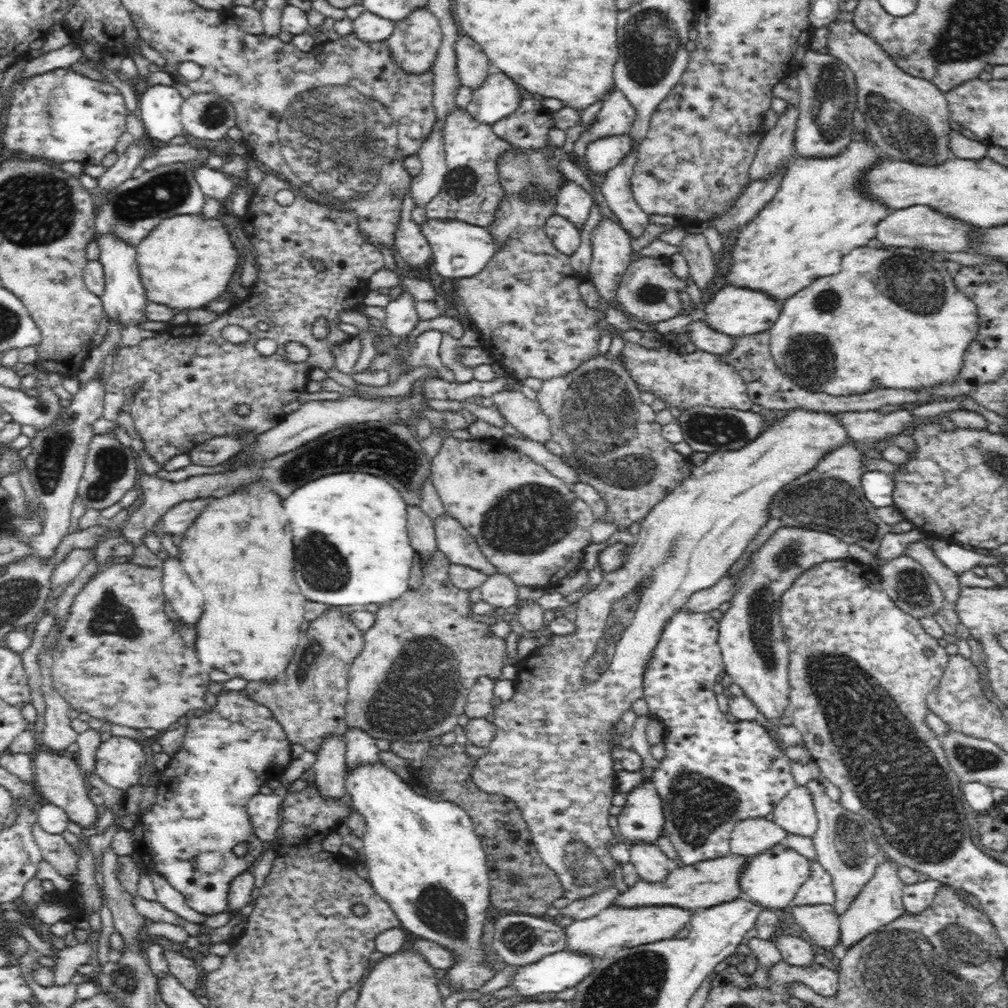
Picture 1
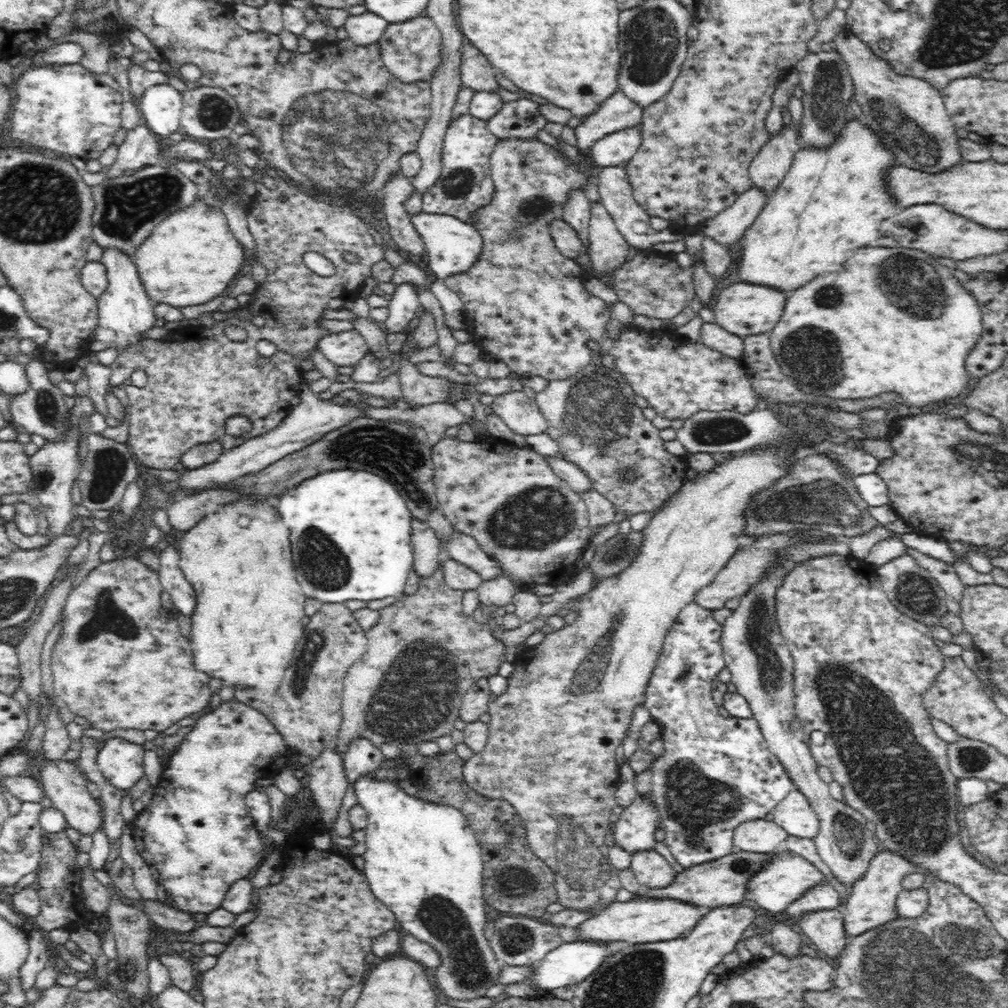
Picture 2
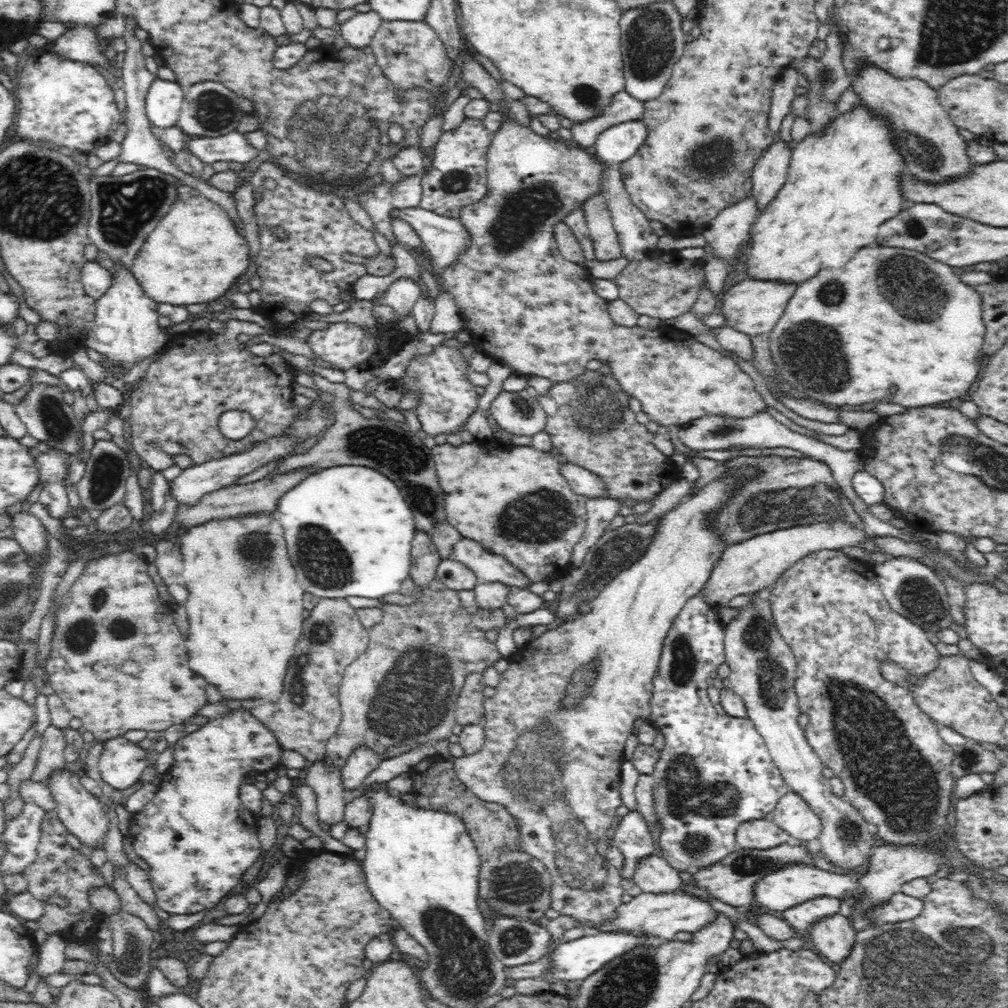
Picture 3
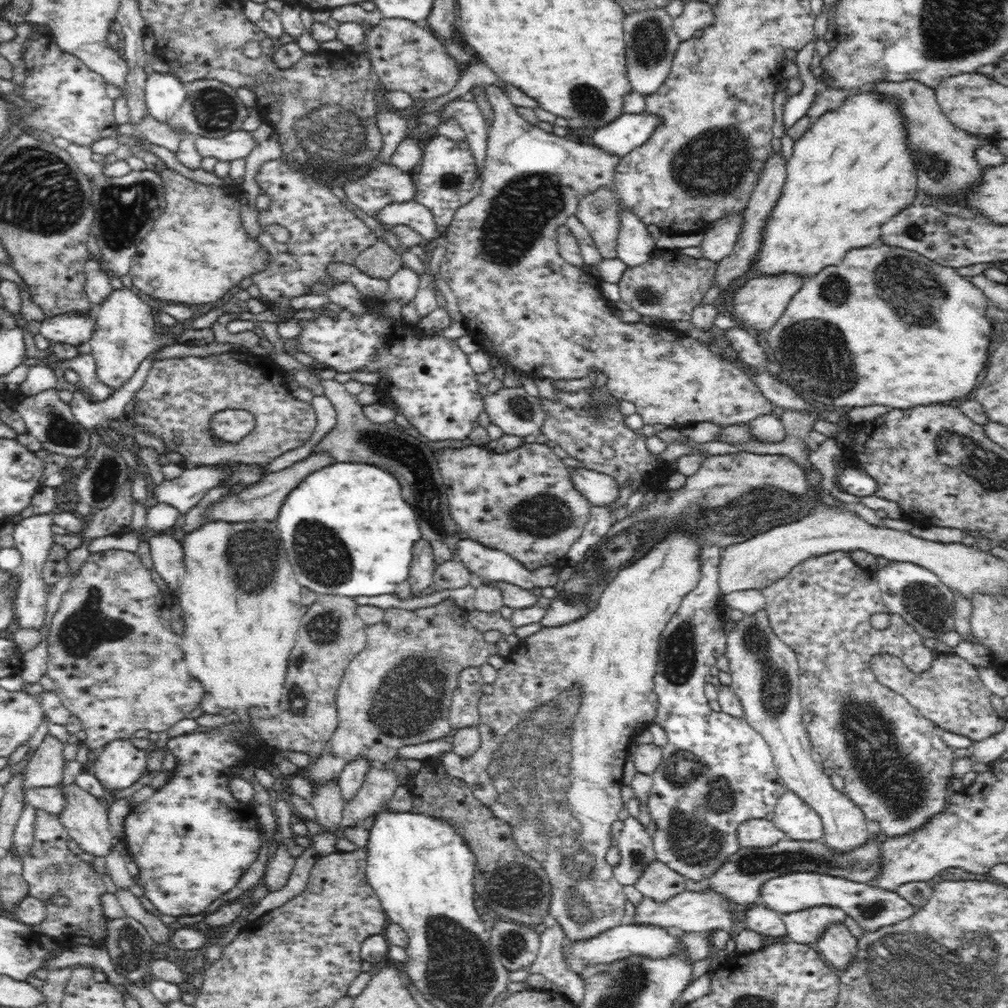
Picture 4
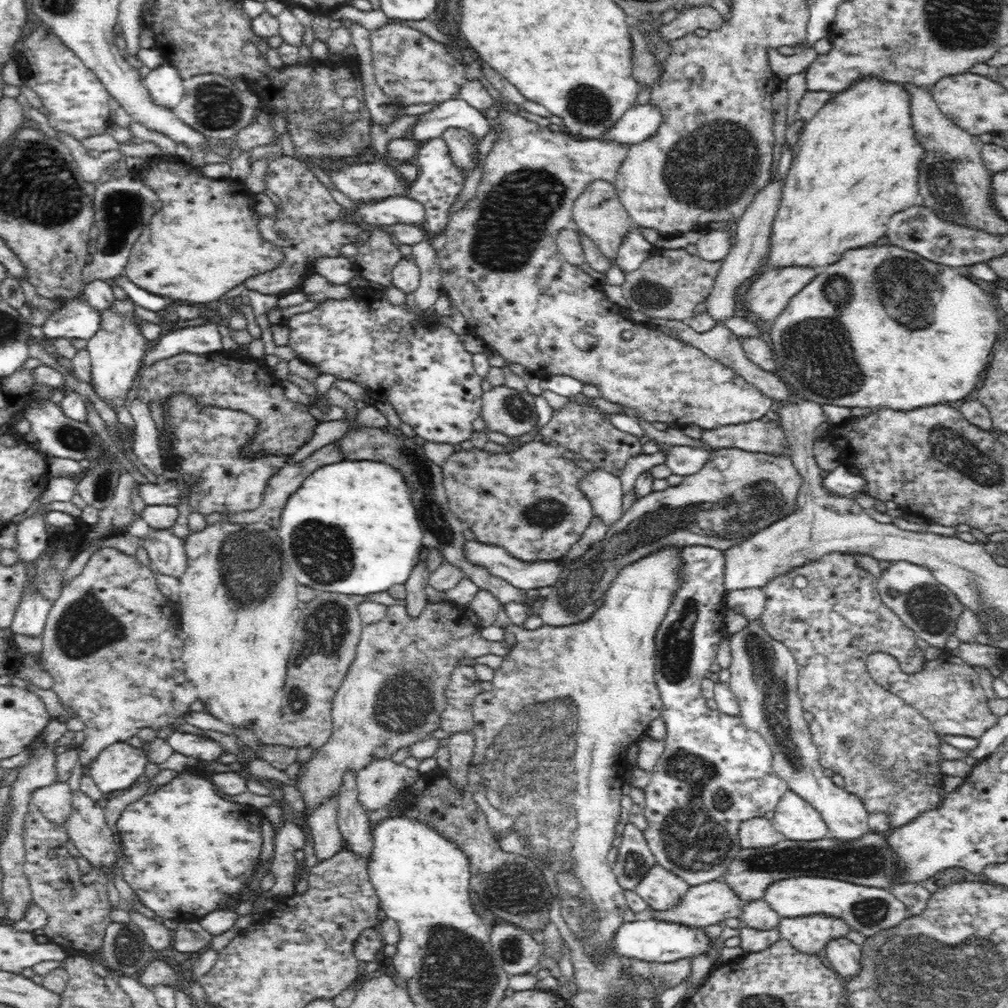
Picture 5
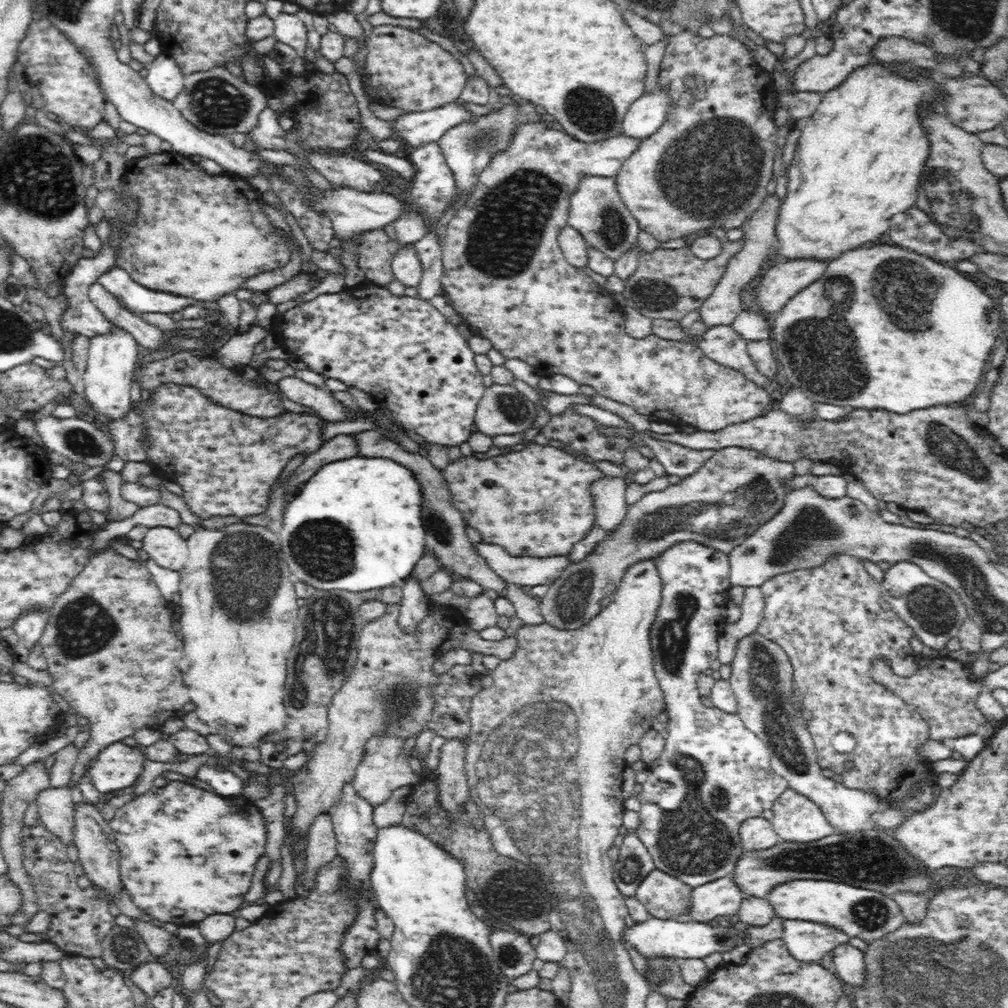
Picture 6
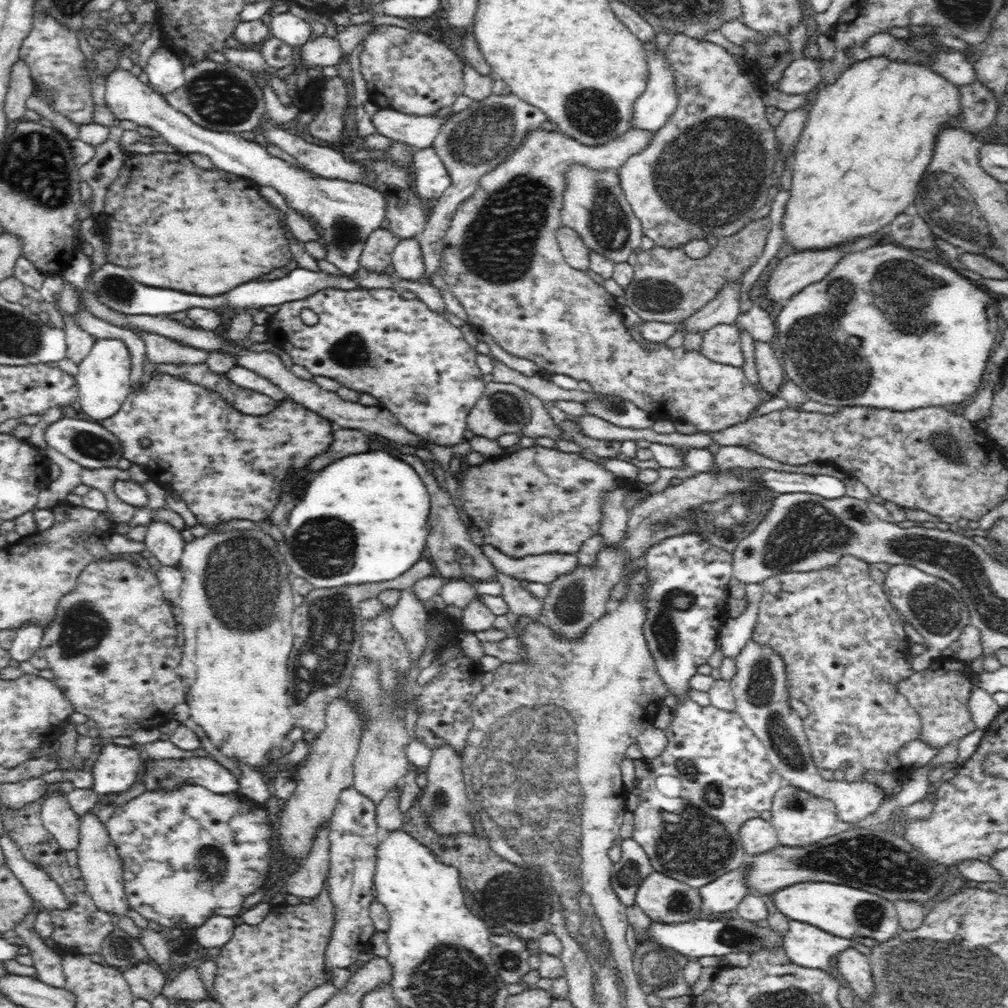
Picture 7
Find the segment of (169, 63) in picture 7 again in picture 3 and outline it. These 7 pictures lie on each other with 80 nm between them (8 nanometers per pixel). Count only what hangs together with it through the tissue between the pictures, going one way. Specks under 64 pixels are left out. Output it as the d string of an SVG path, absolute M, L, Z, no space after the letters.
M156 78L146 94L147 118L153 126L175 126L184 103L185 89L177 82Z

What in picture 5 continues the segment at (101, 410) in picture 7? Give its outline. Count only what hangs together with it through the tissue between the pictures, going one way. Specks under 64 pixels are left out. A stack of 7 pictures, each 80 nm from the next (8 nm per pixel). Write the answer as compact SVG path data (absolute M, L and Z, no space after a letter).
M126 298L121 301L115 299L108 310L100 311L100 330L88 339L86 349L90 353L91 385L94 392L114 409L118 422L125 424L129 430L134 430L136 423L130 408L126 407L126 396L130 386L134 384L134 378L139 374L146 347L151 345L139 330L139 322L144 320L134 315L135 308L138 308L135 302Z

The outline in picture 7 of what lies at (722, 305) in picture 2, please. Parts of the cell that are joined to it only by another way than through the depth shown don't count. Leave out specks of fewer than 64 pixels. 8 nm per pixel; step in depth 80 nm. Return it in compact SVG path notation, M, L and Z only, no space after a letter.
M856 240L842 244L842 246L828 248L828 250L810 249L788 253L780 260L767 281L767 296L771 300L772 310L778 310L780 306L806 286L820 282L854 248L856 248Z

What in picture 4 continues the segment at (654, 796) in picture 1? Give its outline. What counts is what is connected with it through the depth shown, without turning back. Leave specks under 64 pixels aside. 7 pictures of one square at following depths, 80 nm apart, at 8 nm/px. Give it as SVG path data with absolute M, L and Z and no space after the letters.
M628 817L616 828L620 862L613 866L614 876L623 886L635 886L646 866L657 860L650 833L634 817Z

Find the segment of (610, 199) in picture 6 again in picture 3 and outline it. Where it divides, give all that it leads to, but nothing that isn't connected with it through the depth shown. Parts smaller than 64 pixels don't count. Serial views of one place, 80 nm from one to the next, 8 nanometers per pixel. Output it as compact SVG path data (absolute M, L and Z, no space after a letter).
M600 192L583 202L584 219L594 247L594 258L599 261L617 259L622 256L612 216L606 199Z

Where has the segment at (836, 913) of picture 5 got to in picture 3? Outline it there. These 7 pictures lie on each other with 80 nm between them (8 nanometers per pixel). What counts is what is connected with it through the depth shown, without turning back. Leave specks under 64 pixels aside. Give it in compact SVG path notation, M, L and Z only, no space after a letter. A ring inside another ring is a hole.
M792 862L788 866L782 866L782 870L774 870L772 874L766 874L762 880L754 884L754 900L760 906L768 910L776 910L776 912L784 912L792 906L818 898L818 896L829 896L848 902L848 900L858 898L858 894L860 894L860 887L854 876L831 873L801 862ZM902 892L893 894L889 901L873 908L871 912L872 926L916 918L923 908L922 898L914 898Z

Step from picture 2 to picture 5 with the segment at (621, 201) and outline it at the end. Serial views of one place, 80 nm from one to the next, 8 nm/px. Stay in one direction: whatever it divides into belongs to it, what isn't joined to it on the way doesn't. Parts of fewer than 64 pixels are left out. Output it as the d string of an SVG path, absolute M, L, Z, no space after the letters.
M635 225L630 230L630 234L624 238L624 242L621 242L614 261L622 272L628 274L640 268L640 265L652 254L654 248L654 245L644 239L639 227Z

